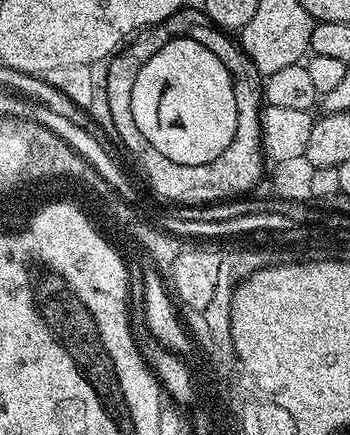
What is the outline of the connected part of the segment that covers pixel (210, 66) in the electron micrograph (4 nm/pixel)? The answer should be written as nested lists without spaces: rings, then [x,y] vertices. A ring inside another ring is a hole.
[[[189,35],[168,42],[139,71],[128,113],[143,138],[147,138],[159,154],[171,158],[171,162],[211,162],[223,154],[223,150],[231,146],[231,138],[235,138],[237,111],[235,94],[231,94],[231,78],[223,62]]]

